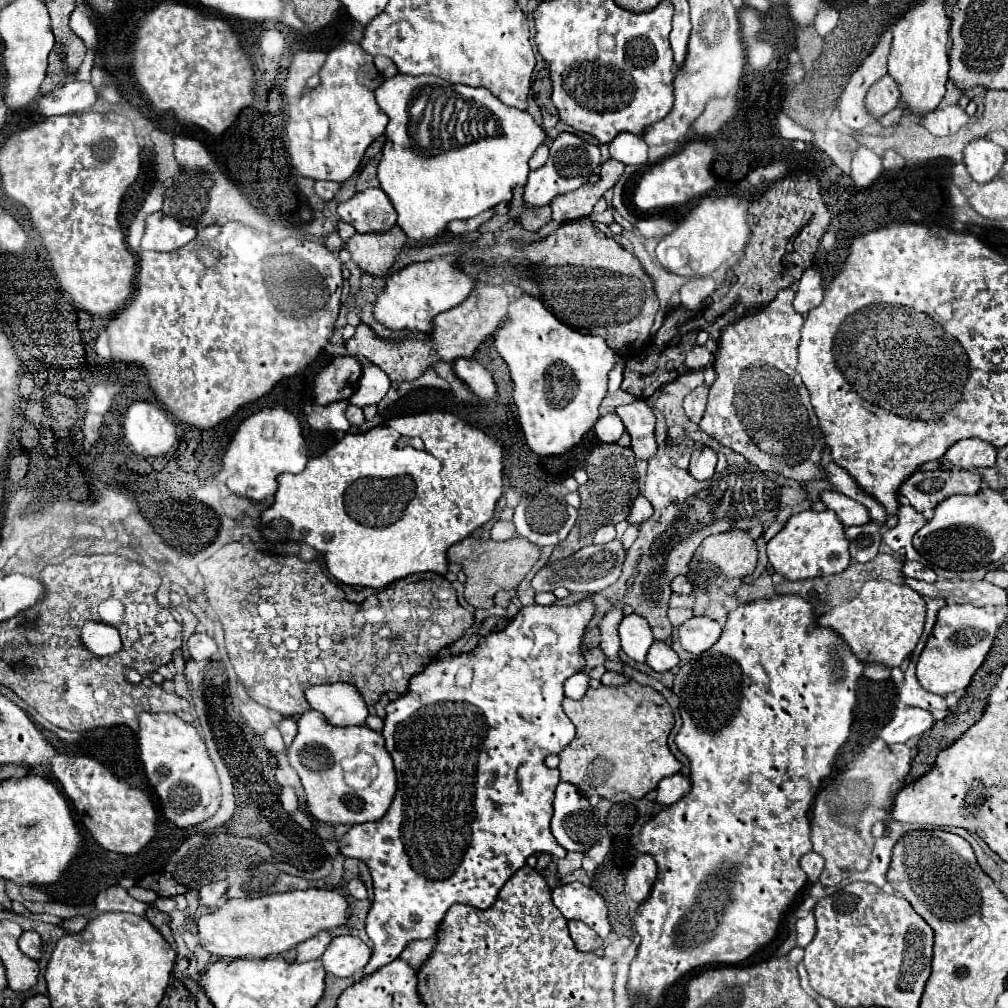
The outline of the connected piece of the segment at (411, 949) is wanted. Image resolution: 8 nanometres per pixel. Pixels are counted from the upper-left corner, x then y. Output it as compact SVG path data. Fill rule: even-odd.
M422 939L422 941L412 941L400 955L400 959L408 961L414 969L418 969L418 965L422 965L422 961L426 961L430 949L434 949L434 939Z

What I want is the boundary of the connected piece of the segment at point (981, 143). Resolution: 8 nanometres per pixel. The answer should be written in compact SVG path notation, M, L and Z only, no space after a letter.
M978 137L970 141L964 149L964 163L968 167L968 173L978 183L996 179L1002 171L1004 161L1006 161L1006 149L992 143L986 137Z

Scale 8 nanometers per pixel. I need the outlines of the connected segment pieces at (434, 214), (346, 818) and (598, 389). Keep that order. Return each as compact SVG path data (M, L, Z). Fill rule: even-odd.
M396 73L378 85L374 95L378 107L390 119L384 133L386 143L378 163L378 179L398 213L398 225L412 241L440 235L452 219L470 219L498 203L508 203L514 187L526 185L528 159L538 145L546 143L546 131L534 123L530 113L502 105L482 87L454 85L436 75ZM416 105L422 105L420 115L412 115Z
M308 711L298 719L298 735L290 747L290 763L296 769L304 791L306 791L306 805L312 817L338 825L338 823L366 823L378 821L388 811L388 805L392 803L398 779L394 771L394 763L390 753L384 747L384 737L370 727L332 727L322 721L320 713ZM306 751L306 753L304 753ZM356 751L366 751L376 759L378 765L378 777L374 783L366 789L354 789L344 783L340 761L344 757L350 757Z
M522 293L508 307L506 323L494 335L494 347L506 361L510 379L514 383L514 405L518 411L518 421L524 433L524 441L536 455L564 455L582 443L584 435L594 427L600 417L600 401L608 389L608 371L618 361L618 355L608 347L602 337L584 335L572 327L558 321L540 299Z

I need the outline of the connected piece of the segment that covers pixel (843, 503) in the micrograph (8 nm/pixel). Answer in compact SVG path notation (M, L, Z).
M822 491L820 501L826 505L826 509L830 509L830 511L834 509L834 513L838 515L838 519L842 521L844 527L864 525L866 521L870 521L870 515L864 505L858 505L854 499L846 497L838 491Z

